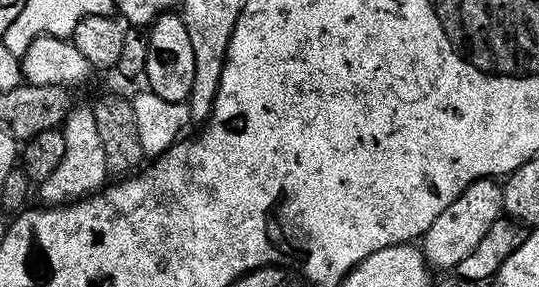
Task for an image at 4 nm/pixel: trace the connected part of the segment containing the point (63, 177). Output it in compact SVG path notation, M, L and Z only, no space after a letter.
M76 105L67 116L62 127L65 136L65 160L61 160L61 168L49 176L37 190L47 204L70 204L88 196L94 196L104 189L109 182L109 171L105 160L105 144L101 144L101 132L97 132L97 120L94 109L90 105Z

